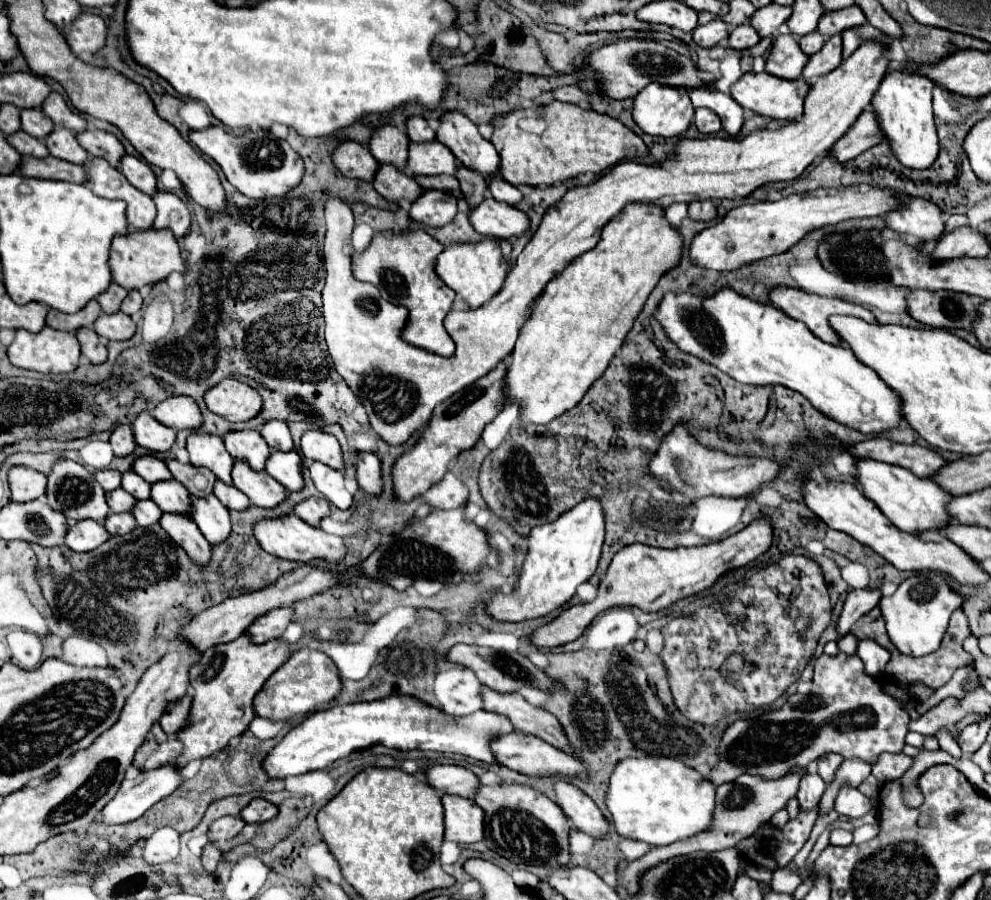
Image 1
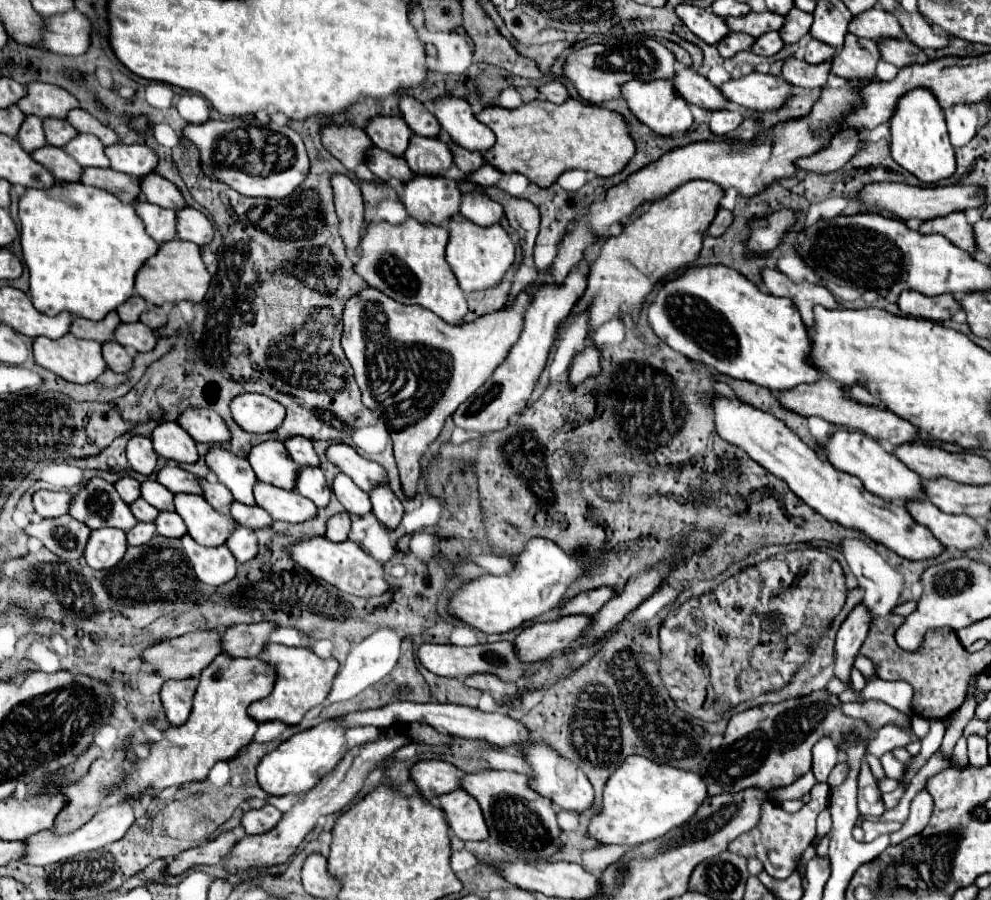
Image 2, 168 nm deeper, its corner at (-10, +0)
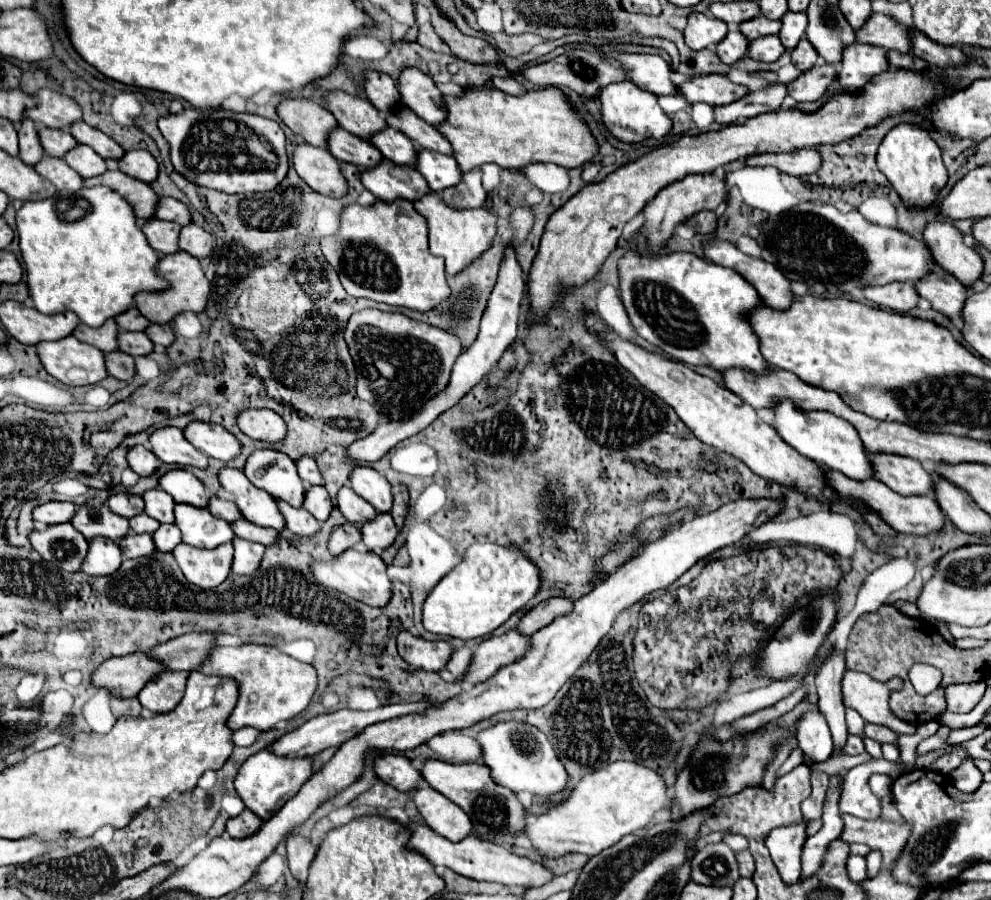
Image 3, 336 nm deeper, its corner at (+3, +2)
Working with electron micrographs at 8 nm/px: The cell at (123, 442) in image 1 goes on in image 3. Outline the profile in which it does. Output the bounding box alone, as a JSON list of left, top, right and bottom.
[128,445,160,477]

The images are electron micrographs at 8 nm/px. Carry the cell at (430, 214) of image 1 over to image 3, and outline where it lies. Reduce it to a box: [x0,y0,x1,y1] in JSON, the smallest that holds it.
[360,159,430,203]

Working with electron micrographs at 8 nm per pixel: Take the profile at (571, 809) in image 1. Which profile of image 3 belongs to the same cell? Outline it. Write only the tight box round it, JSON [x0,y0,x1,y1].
[476,721,568,797]

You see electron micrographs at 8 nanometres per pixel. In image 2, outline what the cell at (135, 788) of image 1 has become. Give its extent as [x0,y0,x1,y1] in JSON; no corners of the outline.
[23,799,143,865]

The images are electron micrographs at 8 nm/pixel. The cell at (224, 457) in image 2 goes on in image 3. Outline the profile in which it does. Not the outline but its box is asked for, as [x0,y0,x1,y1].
[218,467,286,533]

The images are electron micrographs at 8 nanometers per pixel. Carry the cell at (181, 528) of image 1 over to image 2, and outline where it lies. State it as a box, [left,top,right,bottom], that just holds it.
[181,533,237,585]

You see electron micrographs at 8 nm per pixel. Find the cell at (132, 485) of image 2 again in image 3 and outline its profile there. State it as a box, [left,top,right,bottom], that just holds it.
[108,493,144,519]

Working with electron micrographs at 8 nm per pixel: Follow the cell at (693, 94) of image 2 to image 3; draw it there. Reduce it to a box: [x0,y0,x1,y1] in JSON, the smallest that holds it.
[616,53,676,95]

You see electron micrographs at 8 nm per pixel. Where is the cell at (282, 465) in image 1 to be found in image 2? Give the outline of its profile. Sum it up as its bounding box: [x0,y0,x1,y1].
[295,467,331,507]

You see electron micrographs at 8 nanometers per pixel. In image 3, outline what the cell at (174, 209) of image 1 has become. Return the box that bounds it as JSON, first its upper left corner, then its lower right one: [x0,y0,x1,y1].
[178,223,214,259]

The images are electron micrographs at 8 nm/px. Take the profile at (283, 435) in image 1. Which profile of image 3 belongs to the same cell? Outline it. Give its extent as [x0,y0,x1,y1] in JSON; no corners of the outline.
[296,457,324,487]

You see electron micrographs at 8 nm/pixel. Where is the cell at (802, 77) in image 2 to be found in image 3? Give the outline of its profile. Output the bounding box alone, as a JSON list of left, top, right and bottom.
[788,65,840,101]

